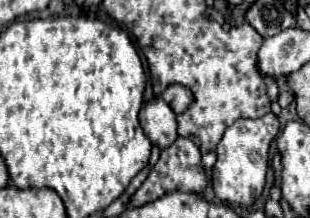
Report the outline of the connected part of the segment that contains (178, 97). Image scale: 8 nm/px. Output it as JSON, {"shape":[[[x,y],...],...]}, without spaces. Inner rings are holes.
{"shape":[[[170,85],[162,97],[176,114],[184,112],[192,103],[192,93],[182,85]]]}

